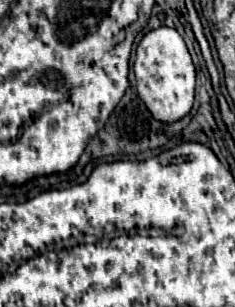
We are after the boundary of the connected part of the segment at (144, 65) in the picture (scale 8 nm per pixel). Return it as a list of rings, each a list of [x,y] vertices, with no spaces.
[[[158,27],[142,37],[142,41],[136,47],[134,75],[136,75],[138,95],[146,103],[154,119],[162,123],[174,123],[190,113],[194,103],[196,73],[186,43],[176,29]]]

